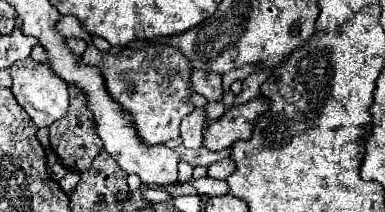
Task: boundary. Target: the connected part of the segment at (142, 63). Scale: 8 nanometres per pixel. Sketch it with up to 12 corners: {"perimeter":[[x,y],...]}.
{"perimeter":[[75,16],[57,32],[87,42],[81,64],[109,96],[143,144],[179,138],[195,110],[189,62],[151,44],[99,52]]}

